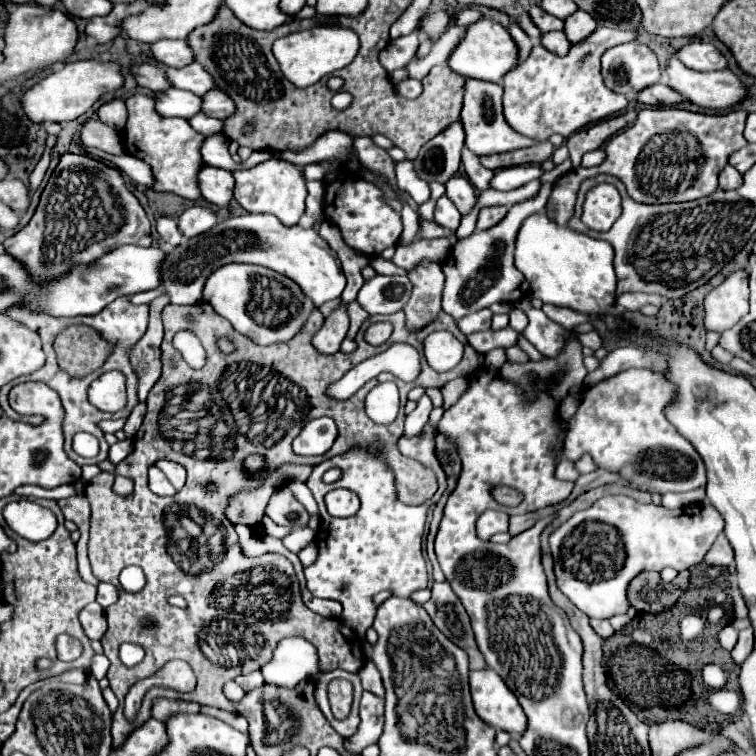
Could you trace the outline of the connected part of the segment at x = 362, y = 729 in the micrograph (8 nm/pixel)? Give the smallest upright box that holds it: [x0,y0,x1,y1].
[346,692,384,754]

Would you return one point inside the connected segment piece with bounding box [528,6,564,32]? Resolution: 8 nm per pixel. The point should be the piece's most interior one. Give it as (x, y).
(546, 23)

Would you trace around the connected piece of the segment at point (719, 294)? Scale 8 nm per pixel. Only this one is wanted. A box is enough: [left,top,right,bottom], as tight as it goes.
[704,270,748,332]

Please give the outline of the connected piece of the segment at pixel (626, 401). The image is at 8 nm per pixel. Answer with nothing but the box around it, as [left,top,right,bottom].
[564,368,706,492]

